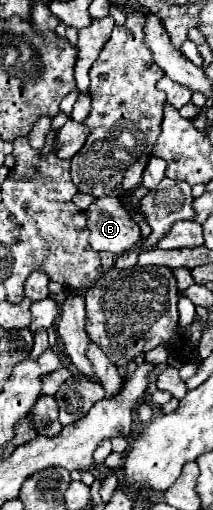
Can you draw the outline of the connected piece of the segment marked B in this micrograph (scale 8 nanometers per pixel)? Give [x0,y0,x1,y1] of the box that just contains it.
[86,198,142,254]

